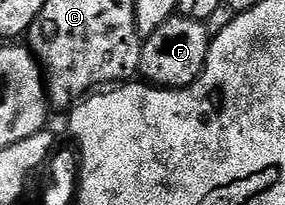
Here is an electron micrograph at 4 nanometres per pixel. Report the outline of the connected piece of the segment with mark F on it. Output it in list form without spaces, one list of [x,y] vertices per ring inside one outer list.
[[[175,16],[160,24],[142,43],[138,74],[151,86],[163,90],[182,90],[201,76],[206,67],[212,35],[207,23]]]

